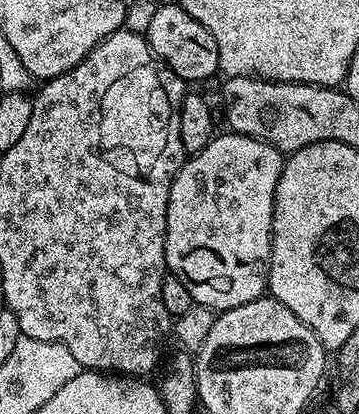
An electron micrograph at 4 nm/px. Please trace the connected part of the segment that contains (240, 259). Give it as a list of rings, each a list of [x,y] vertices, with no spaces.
[[[223,131],[200,153],[188,156],[177,171],[167,204],[165,259],[168,270],[183,278],[194,304],[222,311],[256,301],[268,292],[273,207],[284,160],[284,154],[269,143]]]

